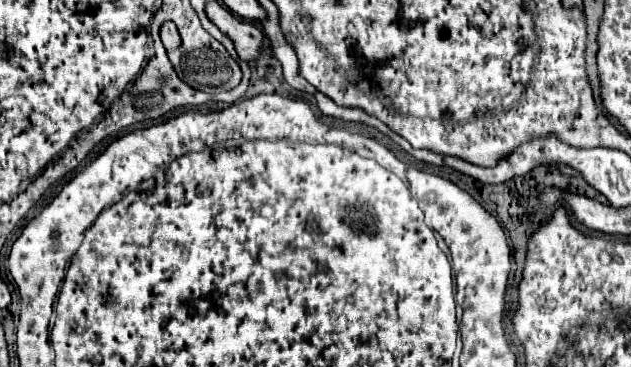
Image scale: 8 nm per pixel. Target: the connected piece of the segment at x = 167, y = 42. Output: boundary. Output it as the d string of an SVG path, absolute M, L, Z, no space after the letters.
M165 21L165 23L161 25L161 31L159 31L159 35L161 35L161 41L163 41L165 49L179 47L179 33L177 33L177 27L175 27L175 23L171 23L171 21Z

